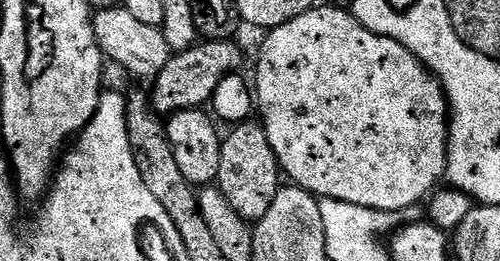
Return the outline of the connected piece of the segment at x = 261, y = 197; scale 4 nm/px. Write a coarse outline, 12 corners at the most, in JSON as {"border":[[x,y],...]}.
{"border":[[261,123],[225,133],[216,186],[257,222],[278,193],[278,159]]}

